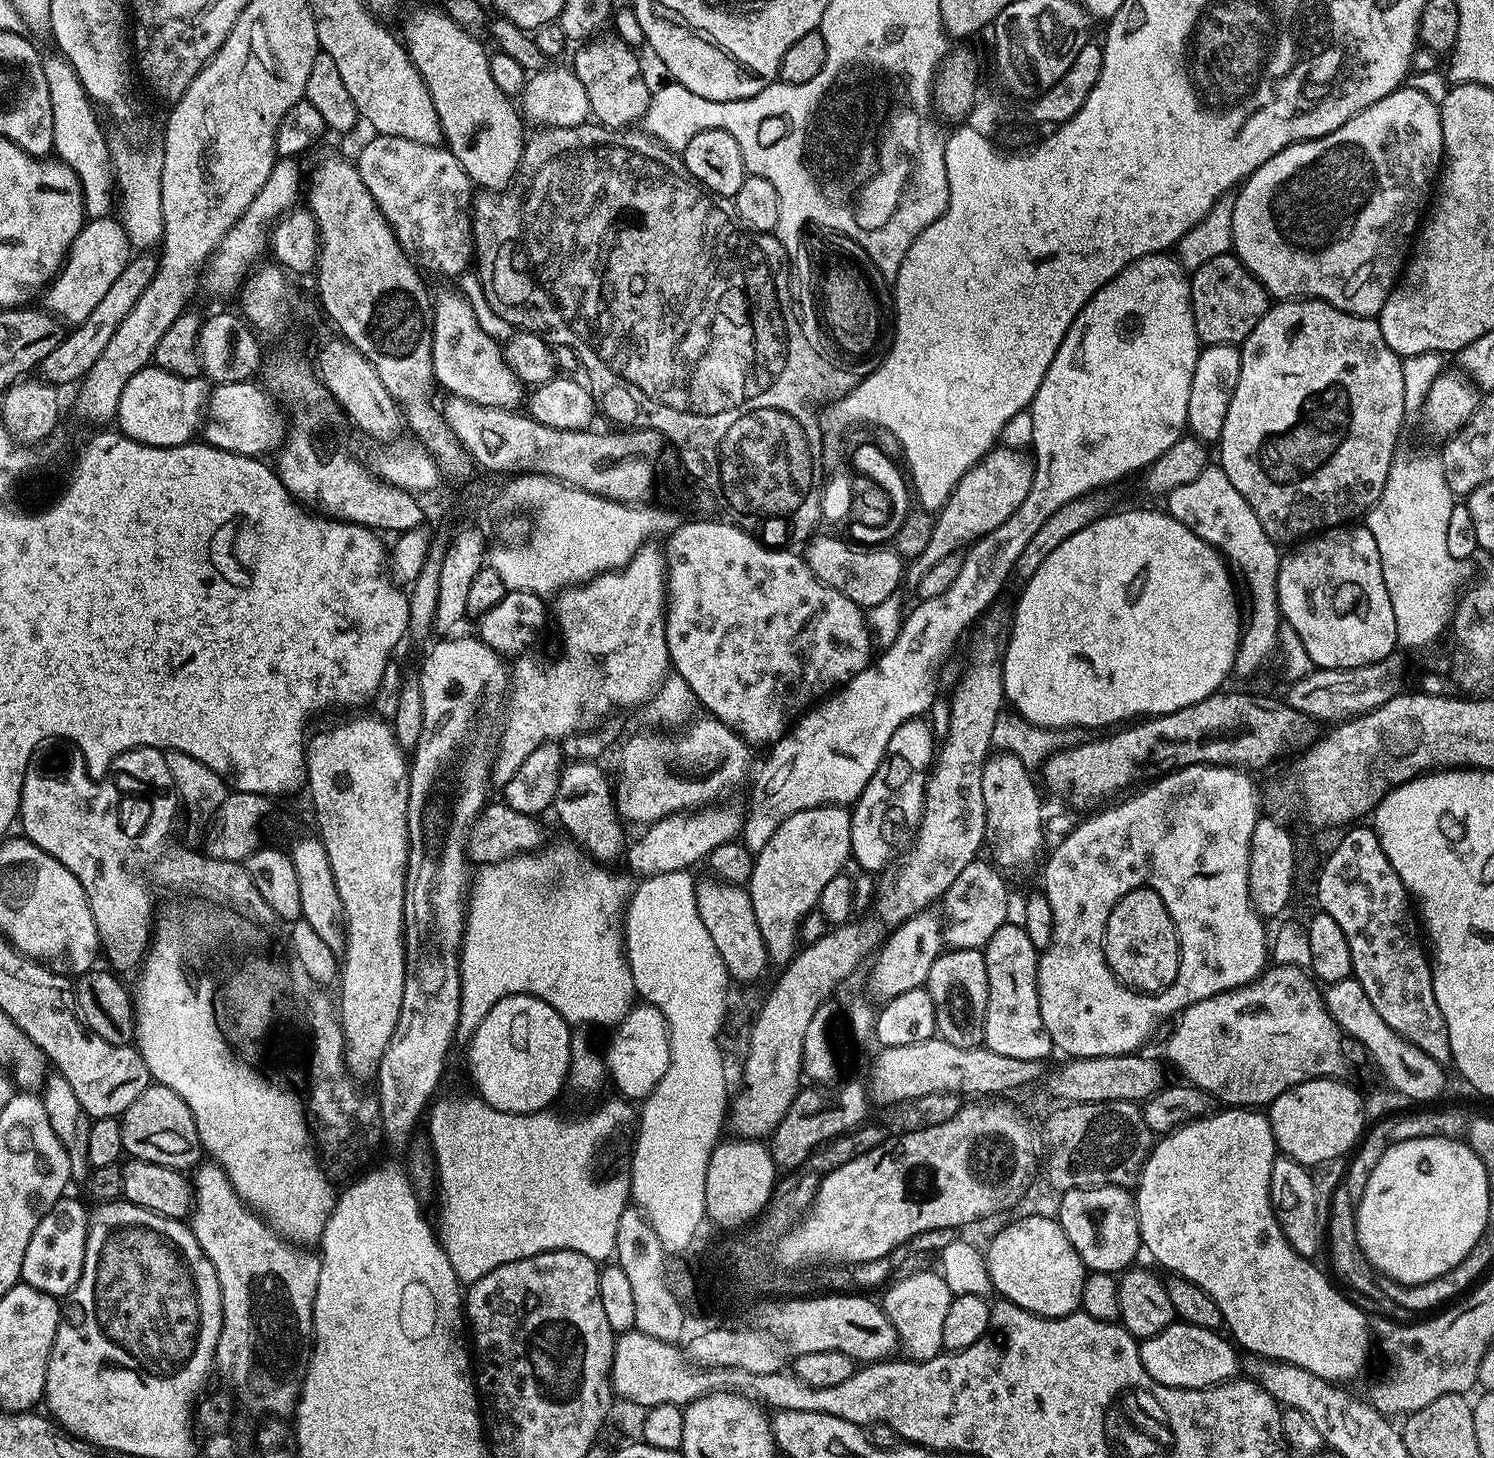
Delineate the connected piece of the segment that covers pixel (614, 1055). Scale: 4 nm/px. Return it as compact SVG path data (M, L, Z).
M637 1003L620 1023L611 1029L608 1049L603 1049L602 1059L607 1075L613 1078L625 1099L638 1102L652 1093L670 1066L670 1038L666 1018L652 1004Z

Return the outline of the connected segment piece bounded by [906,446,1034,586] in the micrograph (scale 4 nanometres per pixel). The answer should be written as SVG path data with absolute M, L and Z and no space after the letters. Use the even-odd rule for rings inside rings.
M997 446L986 453L984 458L961 478L943 508L935 513L930 542L926 550L911 557L907 565L907 583L919 586L922 578L933 566L942 562L946 554L967 549L987 532L1002 526L1002 522L1006 522L1006 518L1010 518L1010 514L1014 514L1014 510L1022 506L1026 494L1030 494L1033 467L1033 461L1023 451Z

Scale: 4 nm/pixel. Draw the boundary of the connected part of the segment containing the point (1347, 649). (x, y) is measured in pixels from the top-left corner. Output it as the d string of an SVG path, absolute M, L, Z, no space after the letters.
M1367 526L1329 528L1289 547L1280 557L1278 602L1283 623L1298 632L1316 666L1378 664L1387 661L1392 651L1397 651L1394 606L1390 606L1390 594L1386 594L1378 542L1374 542L1374 534L1370 534Z

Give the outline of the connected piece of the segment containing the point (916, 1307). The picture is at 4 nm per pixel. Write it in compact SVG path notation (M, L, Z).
M939 1271L912 1272L901 1278L897 1284L888 1288L888 1293L882 1299L884 1312L896 1328L896 1334L901 1345L908 1347L907 1355L913 1360L929 1360L941 1355L942 1326L946 1322L946 1314L950 1314L950 1302L953 1294L950 1286L946 1286Z

